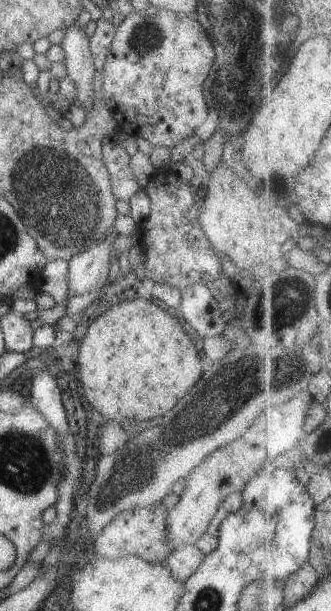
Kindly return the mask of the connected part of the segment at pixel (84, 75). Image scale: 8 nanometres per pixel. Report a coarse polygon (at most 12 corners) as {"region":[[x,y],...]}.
{"region":[[84,28],[64,30],[61,48],[76,100],[90,112],[95,70]]}

